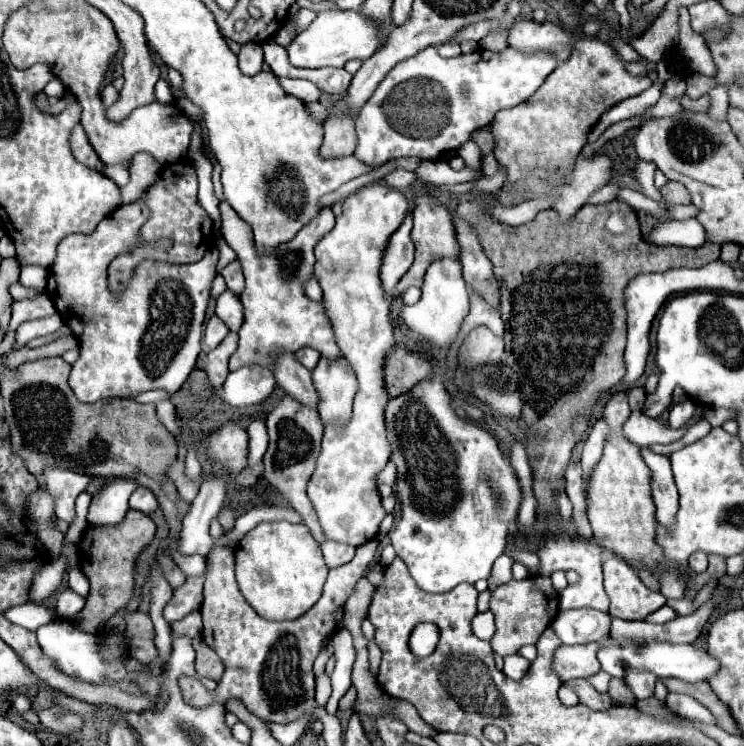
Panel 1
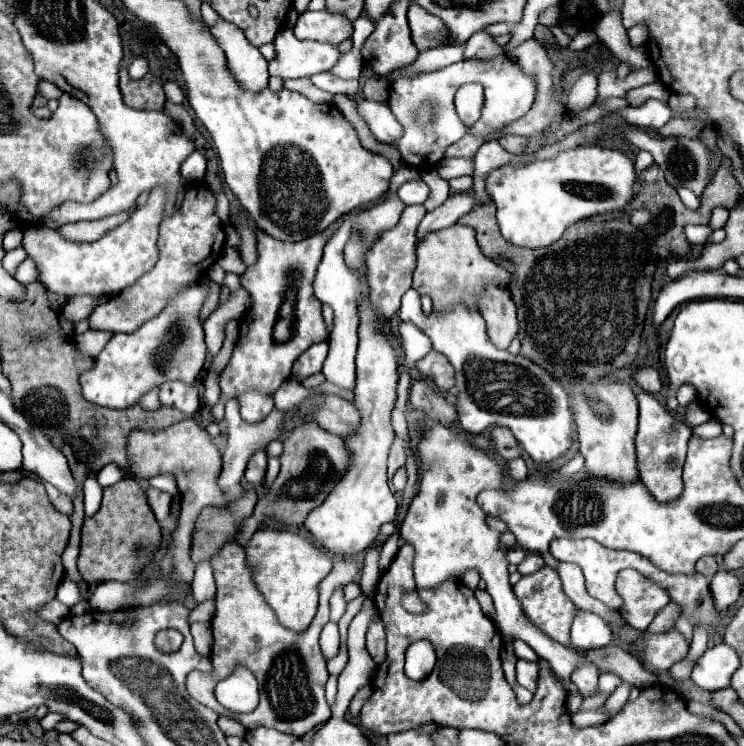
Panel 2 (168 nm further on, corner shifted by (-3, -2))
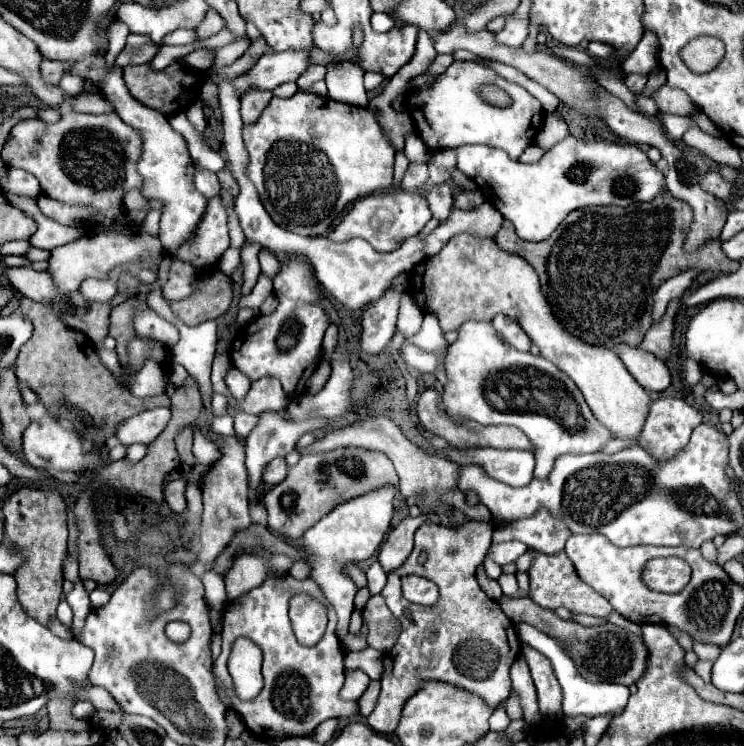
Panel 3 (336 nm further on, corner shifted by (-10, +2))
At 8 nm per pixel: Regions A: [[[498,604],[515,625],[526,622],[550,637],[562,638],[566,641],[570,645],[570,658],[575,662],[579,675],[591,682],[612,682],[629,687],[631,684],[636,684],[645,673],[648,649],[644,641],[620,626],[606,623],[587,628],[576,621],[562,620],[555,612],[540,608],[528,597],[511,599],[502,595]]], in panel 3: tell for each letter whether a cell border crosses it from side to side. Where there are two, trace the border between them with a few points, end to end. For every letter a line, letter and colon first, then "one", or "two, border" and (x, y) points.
A: one

